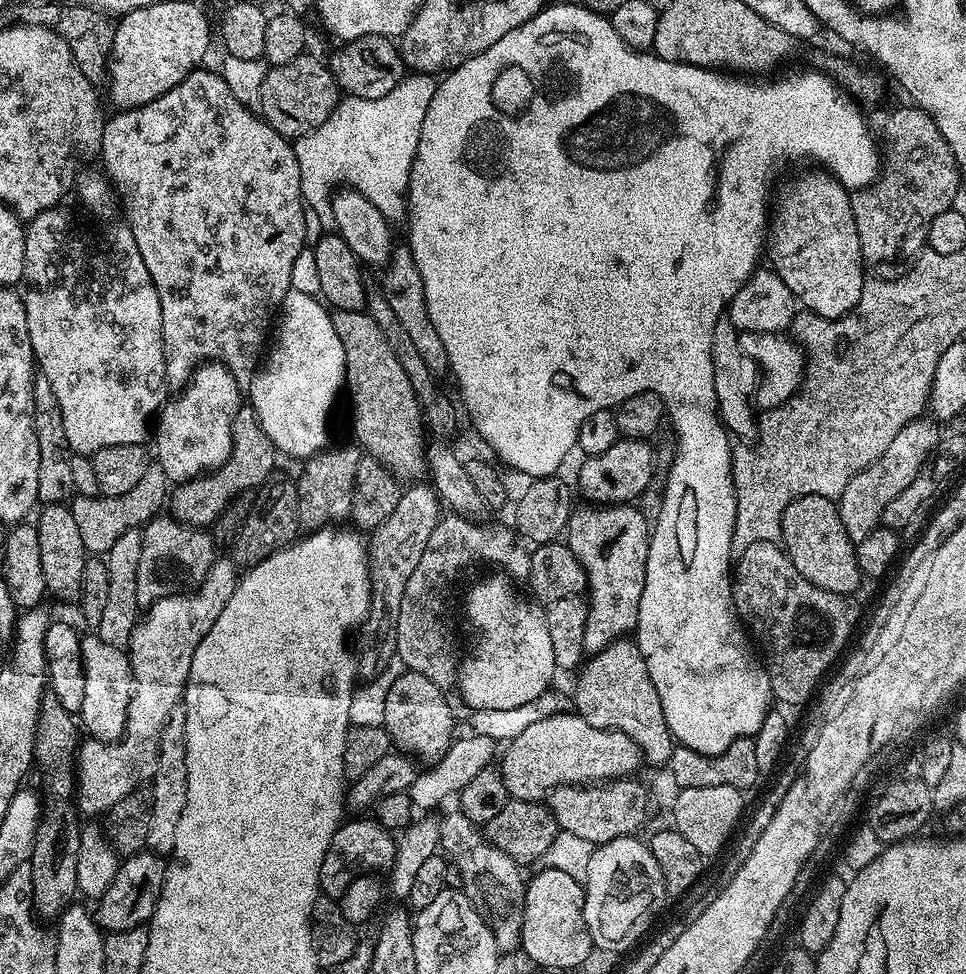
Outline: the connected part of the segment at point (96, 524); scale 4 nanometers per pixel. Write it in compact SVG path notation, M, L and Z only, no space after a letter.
M152 463L146 470L146 478L138 482L138 486L126 490L126 494L117 496L76 496L70 507L74 514L74 523L78 526L78 534L82 538L82 546L88 554L107 554L110 546L126 534L126 530L143 529L144 525L165 507L170 495L170 482L162 470L162 466Z

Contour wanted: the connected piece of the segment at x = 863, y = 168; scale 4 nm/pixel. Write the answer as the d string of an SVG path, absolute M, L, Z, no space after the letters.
M549 3L549 4L548 4L548 5L547 5L547 6L546 6L546 7L545 7L545 8L544 8L544 9L543 9L543 10L542 10L542 11L540 11L540 12L539 12L539 13L538 13L538 14L537 14L537 15L536 15L536 16L534 16L534 17L532 17L532 18L530 18L530 19L529 19L529 20L528 20L528 21L527 21L527 22L525 22L525 24L524 24L524 25L520 25L520 26L518 26L518 27L517 27L517 28L516 28L516 29L514 29L514 30L510 30L510 32L509 32L509 33L506 33L506 34L504 34L504 35L503 35L503 37L502 37L502 38L499 38L499 39L498 39L498 42L495 42L495 43L494 43L494 46L490 46L490 48L489 48L489 49L488 49L488 50L486 50L486 51L485 51L485 52L484 52L484 53L480 53L480 54L478 54L478 55L477 55L477 56L476 56L476 57L471 57L471 58L470 58L470 59L469 59L469 60L464 60L464 61L463 61L463 62L461 62L461 64L460 64L460 65L458 65L458 66L456 66L456 67L455 67L455 68L453 68L453 69L451 69L451 71L449 71L449 72L448 72L448 73L447 73L447 75L445 75L445 76L444 76L444 77L446 77L446 78L445 78L445 80L444 80L444 81L443 81L443 79L441 79L441 80L440 80L440 81L439 81L439 83L437 83L437 86L436 86L436 93L435 93L435 94L434 94L434 96L433 96L433 97L432 97L432 99L431 99L431 101L430 101L430 106L429 106L429 109L428 109L428 111L427 111L427 112L426 112L426 118L425 118L425 121L424 121L424 122L422 122L422 128L421 128L421 137L420 137L420 138L418 138L418 148L417 148L417 153L416 153L416 154L414 154L414 160L413 160L413 168L412 168L412 173L411 173L411 174L410 174L410 176L409 176L409 188L408 188L408 196L407 196L407 217L406 217L406 225L407 225L407 224L408 224L408 240L406 240L406 246L407 246L407 248L409 248L409 250L410 250L410 251L412 251L412 257L413 257L413 258L414 258L414 266L418 266L418 274L422 274L422 290L426 290L426 310L430 310L430 322L434 322L434 330L438 330L438 338L442 338L442 346L446 346L446 358L447 358L447 359L448 359L448 367L449 367L449 369L450 369L450 376L453 376L453 378L454 378L454 379L456 379L456 384L457 384L457 386L458 386L458 387L460 387L460 396L461 396L461 398L462 398L462 399L464 399L464 408L465 408L465 410L466 410L466 411L468 411L468 416L469 416L469 418L470 418L470 419L472 419L472 424L473 424L473 426L474 426L474 427L476 427L476 432L477 432L477 434L478 434L478 435L480 435L480 436L481 436L481 438L482 438L482 439L484 439L484 440L485 440L485 442L486 442L486 443L488 443L488 444L489 444L489 446L490 446L490 447L492 447L492 448L493 448L493 450L494 450L494 451L496 451L496 452L497 452L497 454L498 454L498 455L500 455L500 456L501 456L501 458L502 458L502 459L504 459L504 460L505 460L505 462L506 462L506 463L508 463L508 464L509 464L509 466L510 466L510 467L512 467L512 468L517 468L517 470L518 470L518 471L520 471L520 472L525 472L525 474L526 474L526 475L528 475L528 478L539 478L539 477L541 477L541 476L554 476L554 475L557 475L557 473L559 473L559 472L560 472L560 471L561 471L561 470L560 470L560 469L559 469L559 468L560 468L560 463L562 463L562 462L563 462L563 460L564 460L564 459L566 459L566 458L567 458L567 456L568 456L568 455L570 455L570 454L571 454L571 452L574 452L574 449L575 449L575 448L576 448L576 439L577 439L577 438L578 438L578 430L579 430L579 429L580 429L580 427L581 427L581 426L582 426L582 422L583 422L583 421L584 421L584 420L585 420L585 418L586 418L586 417L587 417L587 416L589 416L589 415L590 415L590 414L598 414L598 410L612 410L612 409L615 409L615 407L616 407L616 405L617 405L617 404L621 404L621 403L622 403L622 402L626 402L626 398L630 398L630 397L631 397L631 396L633 396L633 395L634 395L634 394L638 394L638 393L639 393L639 392L653 392L653 393L654 393L654 394L658 394L658 395L659 395L659 396L660 396L660 397L661 397L661 398L662 398L662 402L663 402L663 403L664 403L664 410L665 410L665 413L666 413L666 420L667 420L667 423L668 423L668 424L669 424L669 425L670 425L670 424L671 424L671 423L672 423L672 428L673 428L673 430L674 430L674 431L676 431L676 453L674 453L674 454L673 454L673 456L672 456L672 465L670 465L670 466L669 466L669 468L668 468L668 477L666 477L666 478L665 478L665 480L664 480L664 497L662 497L662 498L661 498L661 500L660 500L660 513L658 513L658 514L657 514L657 516L656 516L656 520L655 520L655 516L654 516L654 523L653 523L653 524L652 524L652 525L651 525L651 528L650 528L650 535L649 535L649 538L648 538L648 553L647 553L647 554L646 554L646 580L645 580L645 582L644 582L644 585L643 585L643 586L642 586L642 602L638 602L638 622L637 622L637 623L636 623L636 630L635 630L635 633L634 633L634 639L635 639L635 642L636 642L636 645L637 645L637 646L639 646L639 648L640 648L640 653L641 653L641 654L642 654L642 658L643 658L643 659L644 659L644 661L645 661L645 662L646 662L646 670L647 670L647 671L648 671L648 673L649 673L649 674L650 674L650 682L654 682L654 690L658 690L658 698L659 698L659 699L660 699L660 701L661 701L661 702L662 702L662 714L666 714L666 726L667 726L667 727L668 727L668 729L670 729L670 730L671 730L671 732L672 732L672 738L673 738L673 741L675 741L675 743L676 743L676 744L677 744L677 745L680 745L680 746L683 746L683 747L686 747L686 748L689 748L689 749L690 749L690 750L698 750L698 751L699 751L699 752L701 752L701 753L702 753L702 754L710 754L710 755L711 755L711 756L713 756L713 755L714 755L714 754L722 754L722 750L726 750L726 746L730 746L730 742L734 742L734 741L735 741L735 740L737 740L737 739L738 739L738 738L742 738L742 737L743 737L743 736L751 736L751 737L755 737L755 734L756 734L756 732L757 732L757 731L758 731L758 730L759 730L759 729L760 729L760 727L761 727L761 726L762 726L762 722L763 722L763 721L764 721L764 719L765 719L765 718L766 718L766 714L767 714L767 713L768 713L768 711L770 711L770 705L771 705L771 704L768 704L768 703L770 703L770 702L771 702L771 703L773 703L773 700L774 700L774 697L773 697L773 694L772 694L772 687L771 687L771 686L770 686L770 678L769 678L769 677L768 677L768 670L767 670L767 668L765 668L765 667L764 667L764 665L763 665L763 663L762 663L762 660L761 660L761 657L760 657L760 656L759 656L759 655L757 655L757 653L756 653L756 652L755 652L755 651L754 651L754 648L753 648L753 645L752 645L752 644L751 644L751 643L750 643L750 636L749 636L749 633L748 633L748 632L747 632L747 631L745 631L745 629L744 629L744 628L743 628L743 627L742 627L742 621L741 621L741 619L740 619L740 617L739 617L739 616L737 616L737 614L736 614L736 606L735 606L735 604L733 604L733 602L732 602L732 581L733 581L733 577L732 577L732 576L731 576L731 575L730 575L730 569L731 569L731 568L732 568L732 567L733 567L733 564L734 564L734 553L733 553L733 551L732 551L732 535L733 535L733 534L734 534L734 518L735 518L735 517L736 517L736 491L735 491L735 490L734 490L734 486L733 486L733 485L732 485L732 458L733 458L733 455L734 455L734 447L733 447L733 448L732 448L732 444L733 444L733 441L732 441L732 440L731 440L731 439L730 439L730 433L729 433L729 431L728 431L728 429L727 429L727 428L725 428L725 427L724 427L724 424L723 424L723 423L722 423L722 422L721 422L721 420L720 420L720 412L719 412L719 410L717 410L717 409L716 409L716 395L715 395L715 394L714 394L714 370L713 370L713 369L712 369L712 339L713 339L713 338L714 338L714 326L715 326L715 325L716 325L716 324L717 324L717 323L718 323L718 321L719 321L719 320L721 320L721 318L722 318L722 317L723 317L723 316L724 316L724 315L725 315L725 312L726 312L726 309L727 309L727 307L728 307L728 304L729 304L729 303L730 303L730 302L731 302L731 300L732 300L732 299L733 299L733 298L734 298L734 296L735 296L735 294L736 294L736 293L738 293L738 290L740 290L740 289L742 289L742 286L743 286L743 284L744 284L744 283L746 283L746 282L747 282L747 280L748 280L748 279L750 279L750 277L751 277L751 276L752 276L752 273L753 273L753 272L755 272L755 270L757 270L757 268L758 268L758 265L759 265L759 264L760 264L760 263L761 263L761 262L759 262L759 260L760 260L760 256L761 256L761 260L762 260L762 249L763 249L763 248L764 248L764 247L765 247L765 244L766 244L766 229L767 229L767 227L768 227L768 222L769 222L769 219L770 219L770 193L771 193L771 192L772 192L772 191L773 191L773 188L774 188L774 183L773 183L773 184L772 184L772 179L774 179L774 178L775 178L775 176L776 176L776 168L784 168L784 167L786 167L786 166L787 166L787 164L792 164L792 163L794 163L794 162L795 162L795 160L813 160L813 162L814 162L814 163L816 163L816 164L813 164L813 165L816 165L816 166L819 166L819 167L820 167L820 168L821 168L821 169L823 169L823 171L825 171L825 172L827 172L827 173L829 173L829 174L831 174L831 175L833 175L833 176L835 176L835 178L836 178L836 180L837 180L837 181L838 181L838 183L840 183L840 185L841 185L841 186L843 186L843 188L846 188L846 189L849 189L849 190L859 190L859 189L862 189L862 188L869 188L869 186L870 186L870 185L871 185L871 184L872 184L872 183L873 183L873 182L875 182L875 181L876 181L876 178L877 178L877 176L879 176L879 175L880 175L880 169L881 169L881 167L882 167L882 152L881 152L881 149L880 149L880 148L879 148L879 147L878 147L878 140L877 140L877 137L876 137L876 140L875 140L875 138L874 138L874 137L872 137L872 132L871 132L871 130L870 130L870 129L868 129L868 124L867 124L867 122L866 122L866 121L864 121L864 116L863 116L863 114L862 114L862 113L860 113L860 111L862 111L862 108L861 108L861 105L860 105L860 104L859 104L859 103L857 103L857 101L855 101L855 100L853 100L853 99L852 99L852 97L851 97L851 96L849 96L849 95L848 95L848 93L847 93L847 92L845 92L845 91L844 91L844 89L843 89L843 88L841 88L841 87L840 87L840 85L839 85L839 84L837 84L837 83L836 83L836 81L835 81L835 80L833 80L833 79L832 79L832 77L831 77L831 76L829 76L829 75L828 75L828 73L827 73L827 71L824 71L824 70L820 70L820 72L815 72L815 70L814 70L814 69L812 69L812 68L808 68L808 69L806 69L806 70L805 70L805 72L788 72L788 73L786 73L786 74L785 74L785 76L780 76L780 77L778 77L778 78L777 78L777 80L768 80L768 79L772 79L772 78L764 78L764 79L761 79L761 80L764 80L764 81L762 81L762 82L761 82L761 84L759 84L759 82L758 82L758 81L756 81L756 80L759 80L759 79L756 79L756 78L745 78L745 77L744 77L744 76L743 76L743 75L740 75L740 74L725 74L725 73L724 73L724 72L723 72L723 71L720 71L720 70L717 70L717 69L715 69L715 68L699 68L699 67L698 67L698 66L690 66L690 65L689 65L689 64L679 64L679 63L678 63L678 62L666 62L666 61L665 61L665 60L664 60L664 59L662 59L662 57L660 57L660 56L658 56L658 55L655 55L655 54L649 54L649 53L648 53L648 52L647 52L647 51L644 51L644 50L637 50L637 49L635 49L635 48L628 48L628 47L627 47L627 46L625 46L625 45L624 45L624 43L623 43L623 42L622 42L622 38L618 38L618 34L614 34L614 26L613 26L613 25L612 25L612 22L611 22L611 19L609 19L609 17L608 17L608 16L607 16L607 15L604 15L604 14L601 14L601 13L598 13L598 12L593 12L593 11L592 11L592 9L591 9L591 8L589 8L589 7L587 7L587 6L585 6L585 5L584 5L584 4L583 4L583 3L580 3L580 4L552 4L552 3Z

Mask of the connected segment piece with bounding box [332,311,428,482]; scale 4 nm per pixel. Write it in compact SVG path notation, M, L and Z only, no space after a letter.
M332 312L334 330L338 330L338 338L342 338L342 350L346 350L346 396L352 403L352 432L356 435L355 443L367 455L373 456L382 466L386 466L401 482L416 482L427 473L428 457L426 455L426 439L424 430L426 423L424 412L420 408L419 399L410 384L410 379L402 370L397 355L386 342L386 337L374 318L363 312Z

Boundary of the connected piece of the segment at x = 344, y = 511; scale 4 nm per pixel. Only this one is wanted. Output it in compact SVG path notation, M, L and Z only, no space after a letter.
M329 446L323 452L309 456L303 461L304 469L295 477L298 490L298 518L301 529L305 533L339 525L340 520L347 521L352 514L352 491L354 490L354 474L358 474L358 462L361 449L335 448Z

